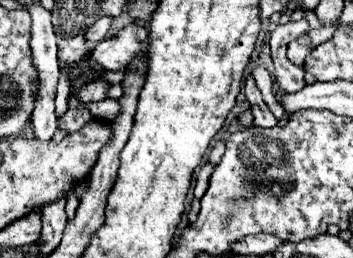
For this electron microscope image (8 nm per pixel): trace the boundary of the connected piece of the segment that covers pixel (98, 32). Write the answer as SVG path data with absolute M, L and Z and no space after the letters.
M100 18L100 20L90 28L90 32L86 34L86 40L88 40L90 44L98 44L100 40L106 38L106 32L108 32L110 24L112 24L112 18Z

